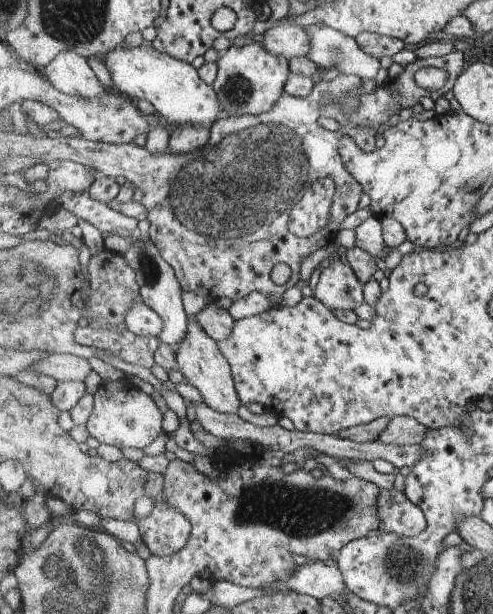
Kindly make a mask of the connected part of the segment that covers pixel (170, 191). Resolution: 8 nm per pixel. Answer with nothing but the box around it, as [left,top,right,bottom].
[27,50,468,306]

